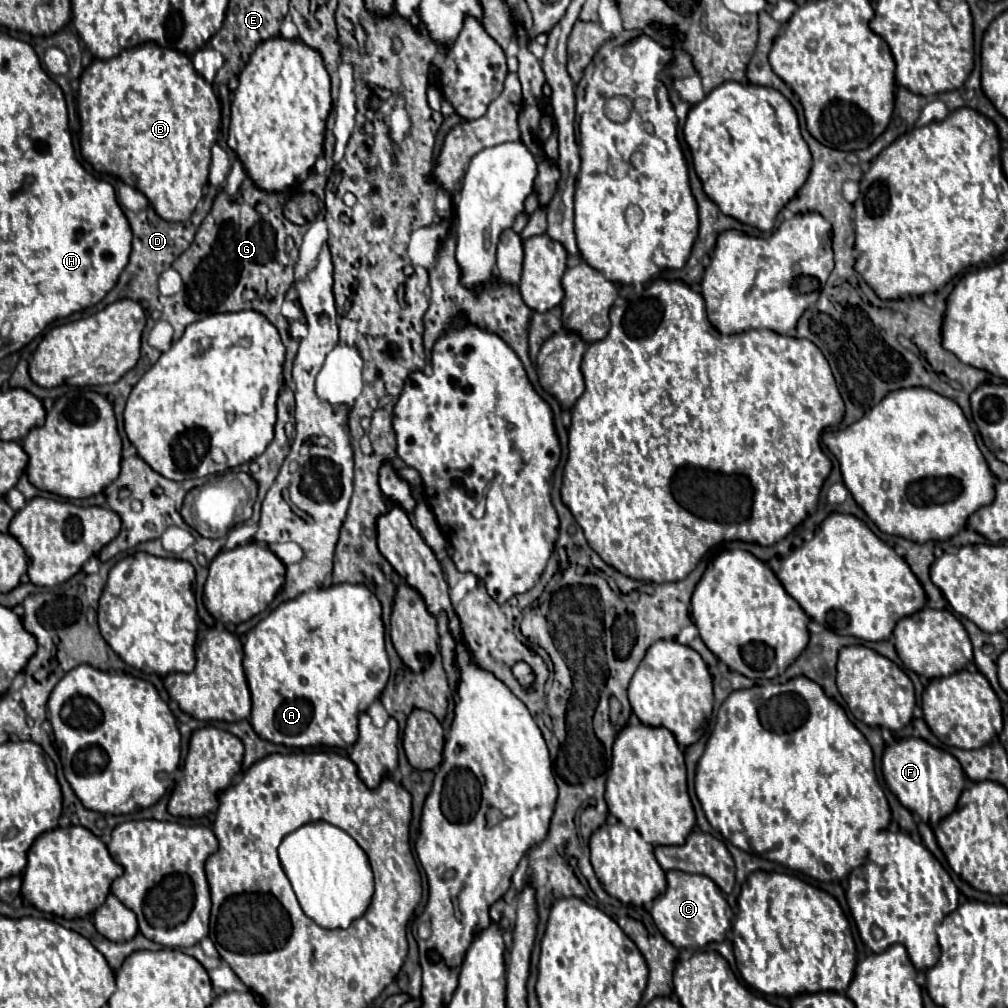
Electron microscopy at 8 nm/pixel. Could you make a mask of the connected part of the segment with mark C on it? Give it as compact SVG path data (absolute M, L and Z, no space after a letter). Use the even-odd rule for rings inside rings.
M668 871L666 879L668 889L652 907L652 919L658 931L674 947L704 947L714 941L724 941L734 914L716 883L704 875L686 875L678 871Z

